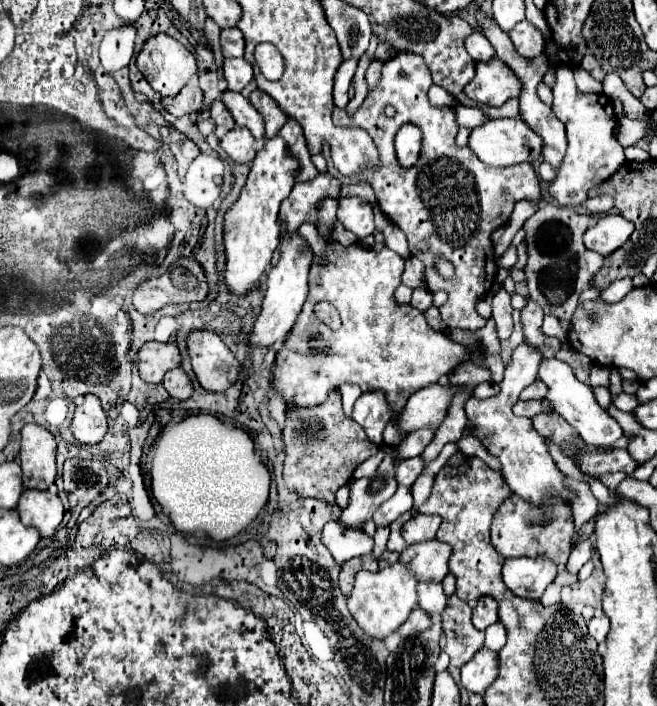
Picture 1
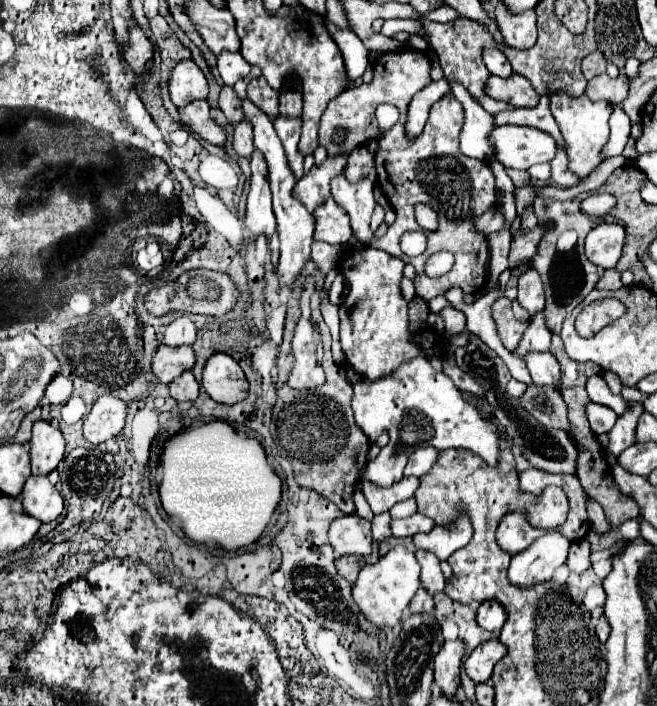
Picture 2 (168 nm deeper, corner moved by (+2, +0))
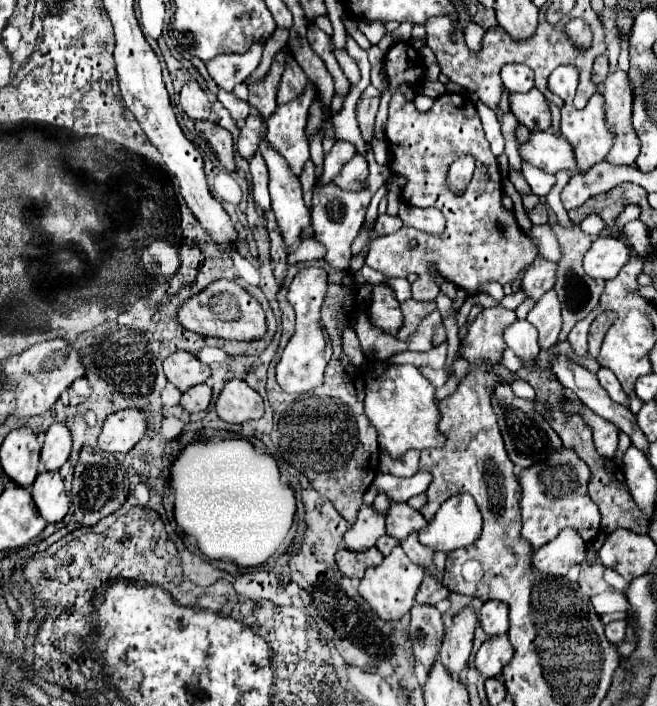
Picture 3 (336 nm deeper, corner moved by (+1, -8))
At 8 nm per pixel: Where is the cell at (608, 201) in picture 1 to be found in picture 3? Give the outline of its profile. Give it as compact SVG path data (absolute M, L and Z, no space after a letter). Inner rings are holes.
M587 216L583 222L581 222L581 230L585 232L585 234L589 234L591 238L597 238L599 236L599 232L605 228L605 222L599 218L599 216Z

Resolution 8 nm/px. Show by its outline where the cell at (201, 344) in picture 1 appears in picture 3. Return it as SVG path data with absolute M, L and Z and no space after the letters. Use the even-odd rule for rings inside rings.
M231 380L225 384L215 408L225 422L243 424L263 416L263 398L251 386L247 386L247 382Z

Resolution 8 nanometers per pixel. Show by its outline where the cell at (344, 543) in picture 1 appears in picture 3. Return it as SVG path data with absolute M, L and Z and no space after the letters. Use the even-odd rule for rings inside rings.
M363 504L357 516L357 522L345 534L345 548L353 552L365 552L375 546L377 538L385 534L385 516L373 506Z

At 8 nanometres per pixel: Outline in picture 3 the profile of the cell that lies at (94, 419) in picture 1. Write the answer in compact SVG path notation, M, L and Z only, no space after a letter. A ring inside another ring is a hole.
M139 408L111 414L101 430L99 448L107 452L129 452L147 432L147 420Z

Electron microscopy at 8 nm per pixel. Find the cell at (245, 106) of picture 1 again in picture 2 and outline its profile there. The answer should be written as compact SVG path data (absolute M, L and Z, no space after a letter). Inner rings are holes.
M248 98L242 100L242 112L254 126L254 146L266 156L266 162L268 162L272 206L274 206L274 216L276 216L276 222L278 222L278 240L280 240L280 262L278 262L276 274L278 274L280 288L290 290L294 286L294 282L298 280L304 264L310 260L310 244L312 244L312 236L314 236L314 218L312 218L312 214L308 214L304 204L300 204L298 200L292 198L292 188L294 188L296 180L294 180L294 176L288 168L284 148L282 148L282 144L280 144L280 140L274 132L274 126L270 124L268 116L260 108L256 108Z

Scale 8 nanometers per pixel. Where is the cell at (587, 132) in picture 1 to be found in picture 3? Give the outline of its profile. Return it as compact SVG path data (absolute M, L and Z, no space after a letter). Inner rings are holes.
M593 94L583 110L575 110L573 104L561 108L561 134L569 140L575 150L579 170L589 170L593 164L601 162L613 146L613 136L605 122L605 100L601 94Z

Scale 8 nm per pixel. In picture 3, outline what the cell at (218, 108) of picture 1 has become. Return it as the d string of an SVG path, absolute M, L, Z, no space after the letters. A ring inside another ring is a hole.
M219 90L217 96L219 96L219 102L229 110L229 114L231 114L233 120L241 120L241 118L249 116L249 104L245 100L239 100L233 92Z

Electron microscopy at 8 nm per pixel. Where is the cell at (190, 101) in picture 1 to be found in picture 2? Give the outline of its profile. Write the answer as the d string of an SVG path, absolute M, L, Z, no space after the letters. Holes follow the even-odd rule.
M194 100L192 104L184 106L184 110L180 110L180 122L196 132L200 138L216 146L224 146L226 132L214 120L210 122L210 106L206 100Z

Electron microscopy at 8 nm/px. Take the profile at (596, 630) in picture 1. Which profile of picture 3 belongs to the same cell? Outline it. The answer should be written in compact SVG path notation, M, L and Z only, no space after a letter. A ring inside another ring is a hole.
M617 620L617 622L611 622L605 626L605 634L611 642L615 644L621 644L627 636L627 626L629 626L629 620Z

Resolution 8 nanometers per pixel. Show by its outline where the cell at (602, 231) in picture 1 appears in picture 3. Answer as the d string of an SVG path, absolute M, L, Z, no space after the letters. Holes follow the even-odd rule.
M597 238L585 254L583 268L595 280L611 280L627 264L631 252L621 238Z

